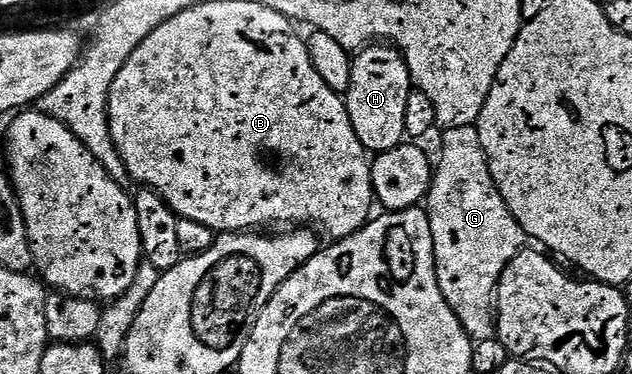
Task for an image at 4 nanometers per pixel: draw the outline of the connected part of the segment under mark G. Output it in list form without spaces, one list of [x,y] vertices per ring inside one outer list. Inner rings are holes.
[[[476,125],[451,126],[442,134],[445,135],[441,138],[441,159],[436,159],[433,184],[427,195],[427,213],[435,248],[435,268],[439,288],[447,304],[453,309],[455,316],[461,321],[461,327],[468,332],[474,343],[479,343],[494,337],[497,283],[501,280],[501,273],[513,261],[513,257],[522,253],[527,235],[521,225],[513,219],[508,204],[497,191]]]

